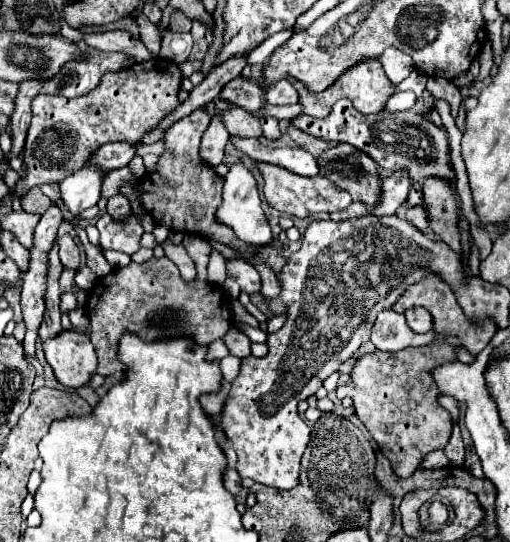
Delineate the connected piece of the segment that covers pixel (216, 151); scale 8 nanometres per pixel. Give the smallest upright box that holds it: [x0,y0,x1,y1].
[201,119,229,167]

